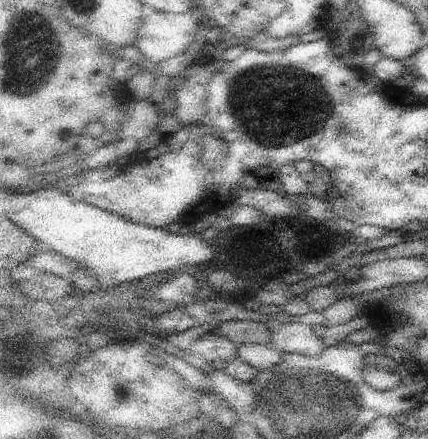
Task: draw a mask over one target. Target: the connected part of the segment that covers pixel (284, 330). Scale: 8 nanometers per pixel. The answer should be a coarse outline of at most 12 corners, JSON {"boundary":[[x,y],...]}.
{"boundary":[[284,322],[272,346],[318,356],[326,348],[310,324]]}

